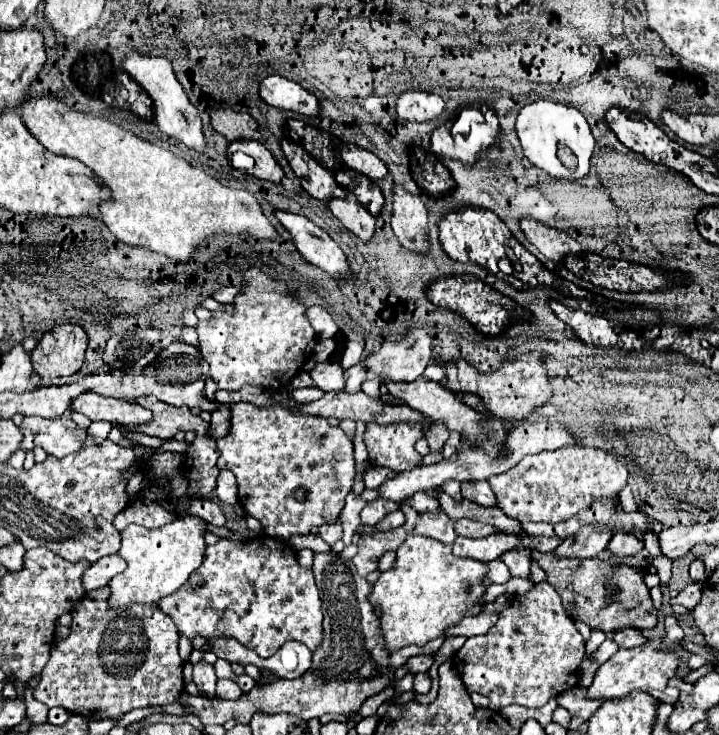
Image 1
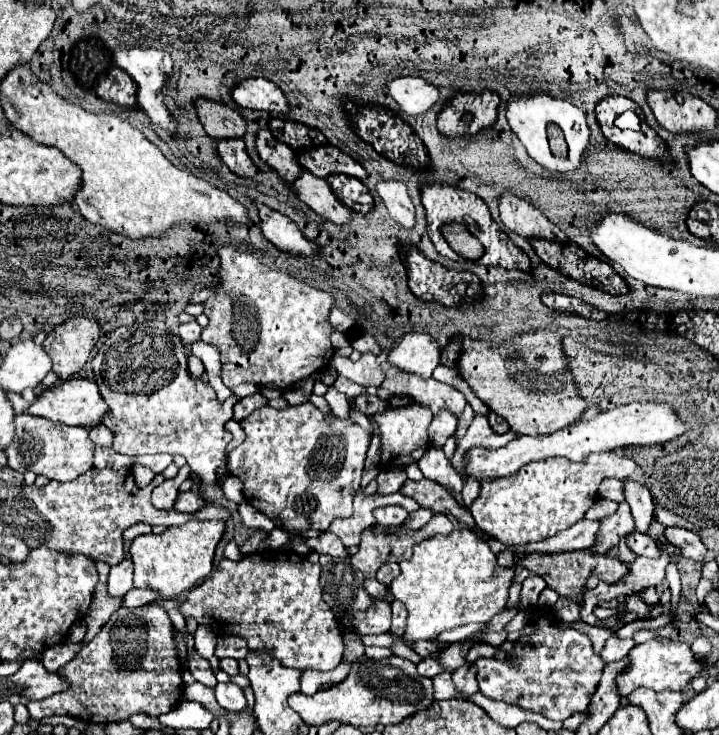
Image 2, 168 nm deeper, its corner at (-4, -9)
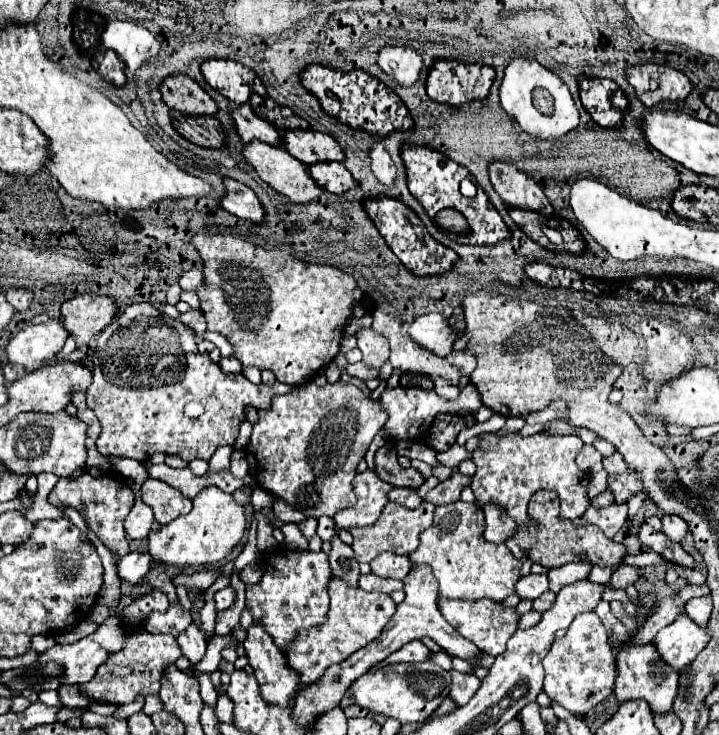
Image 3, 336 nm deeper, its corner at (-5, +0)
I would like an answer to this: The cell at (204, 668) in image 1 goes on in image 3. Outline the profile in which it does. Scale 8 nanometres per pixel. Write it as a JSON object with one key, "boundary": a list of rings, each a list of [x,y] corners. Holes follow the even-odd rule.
{"boundary":[[[191,624],[185,632],[181,632],[181,636],[177,636],[177,644],[181,646],[183,654],[191,660],[191,666],[195,666],[203,658],[205,648],[207,648],[205,636],[197,628],[197,624]]]}

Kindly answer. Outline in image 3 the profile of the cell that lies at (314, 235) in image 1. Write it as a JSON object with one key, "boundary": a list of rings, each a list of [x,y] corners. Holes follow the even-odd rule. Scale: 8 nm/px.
{"boundary":[[[223,178],[223,184],[225,184],[225,196],[219,200],[219,206],[233,216],[251,222],[261,222],[265,212],[255,192],[251,192],[245,184],[239,184],[231,178]]]}

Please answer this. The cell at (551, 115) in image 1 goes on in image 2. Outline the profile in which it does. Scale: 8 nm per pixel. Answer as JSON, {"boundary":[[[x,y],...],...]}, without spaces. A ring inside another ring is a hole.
{"boundary":[[[540,93],[540,95],[532,95],[532,97],[518,97],[514,103],[508,105],[506,117],[508,117],[508,123],[510,123],[512,131],[518,135],[518,139],[526,147],[528,155],[538,165],[542,165],[544,169],[548,169],[552,173],[566,173],[566,171],[578,171],[580,169],[584,153],[586,153],[586,149],[590,145],[590,129],[586,125],[584,113],[576,105],[572,105],[568,101],[562,101],[562,99],[552,99],[552,97]],[[550,123],[558,125],[564,131],[564,137],[566,137],[566,143],[568,143],[568,159],[566,161],[554,157],[550,147],[548,147],[546,127]]]}

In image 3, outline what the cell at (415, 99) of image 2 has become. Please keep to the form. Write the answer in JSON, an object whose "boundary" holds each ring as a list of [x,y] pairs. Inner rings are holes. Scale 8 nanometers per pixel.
{"boundary":[[[383,46],[377,54],[377,64],[403,86],[413,86],[423,68],[419,52],[407,46]]]}

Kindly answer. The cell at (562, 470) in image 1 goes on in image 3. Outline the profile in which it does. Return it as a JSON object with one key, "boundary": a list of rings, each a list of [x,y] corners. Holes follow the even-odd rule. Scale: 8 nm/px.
{"boundary":[[[511,430],[505,434],[499,432],[483,432],[479,434],[479,446],[473,452],[473,462],[477,464],[477,472],[473,476],[473,484],[471,490],[477,498],[477,504],[483,506],[487,502],[495,502],[499,506],[505,508],[505,512],[515,520],[517,526],[525,526],[529,520],[527,516],[527,504],[531,500],[531,496],[537,490],[555,490],[561,498],[561,518],[569,518],[575,520],[579,516],[583,516],[583,512],[589,506],[589,498],[587,498],[587,474],[581,472],[575,464],[575,456],[581,450],[583,442],[579,436],[549,436],[549,434],[535,434],[535,436],[521,436],[519,430]]]}

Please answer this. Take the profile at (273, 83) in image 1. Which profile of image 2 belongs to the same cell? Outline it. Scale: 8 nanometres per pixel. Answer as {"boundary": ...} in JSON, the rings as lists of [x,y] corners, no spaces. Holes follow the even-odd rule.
{"boundary":[[[268,79],[242,81],[232,91],[232,97],[240,107],[246,107],[246,109],[274,111],[274,113],[288,113],[292,109],[284,91]]]}

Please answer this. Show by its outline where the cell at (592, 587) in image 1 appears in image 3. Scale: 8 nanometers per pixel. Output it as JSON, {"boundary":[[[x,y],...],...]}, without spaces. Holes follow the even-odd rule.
{"boundary":[[[535,492],[529,502],[529,518],[537,520],[537,524],[529,524],[529,528],[517,528],[511,540],[515,540],[517,546],[525,546],[525,552],[533,562],[539,562],[547,568],[557,568],[573,560],[589,560],[591,564],[597,564],[601,568],[617,568],[621,564],[621,558],[625,556],[625,546],[609,540],[597,526],[575,526],[571,520],[561,520],[559,500],[555,492]]]}

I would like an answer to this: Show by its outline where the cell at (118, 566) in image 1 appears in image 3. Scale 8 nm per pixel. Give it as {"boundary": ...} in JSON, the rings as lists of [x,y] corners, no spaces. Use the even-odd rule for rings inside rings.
{"boundary":[[[129,552],[119,562],[119,578],[121,580],[127,580],[131,584],[139,584],[145,578],[145,574],[149,572],[149,568],[151,568],[149,554]]]}

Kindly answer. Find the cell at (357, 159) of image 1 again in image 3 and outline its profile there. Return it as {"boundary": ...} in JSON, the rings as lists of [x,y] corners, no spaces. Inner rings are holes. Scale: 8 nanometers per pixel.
{"boundary":[[[287,130],[281,138],[281,144],[285,144],[285,150],[291,156],[297,156],[303,164],[317,164],[317,162],[343,162],[345,154],[341,146],[323,132],[315,130]]]}

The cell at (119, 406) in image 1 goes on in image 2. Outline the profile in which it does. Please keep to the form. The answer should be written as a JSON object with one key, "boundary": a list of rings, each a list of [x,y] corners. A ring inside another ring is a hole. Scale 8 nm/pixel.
{"boundary":[[[68,379],[68,381],[62,381],[60,385],[56,385],[56,389],[46,391],[44,395],[40,395],[26,409],[26,413],[40,415],[40,417],[46,417],[46,419],[56,421],[56,423],[80,425],[80,427],[90,429],[90,427],[100,425],[104,413],[108,413],[108,407],[106,407],[106,401],[100,397],[98,385],[94,381],[90,381],[90,379]]]}

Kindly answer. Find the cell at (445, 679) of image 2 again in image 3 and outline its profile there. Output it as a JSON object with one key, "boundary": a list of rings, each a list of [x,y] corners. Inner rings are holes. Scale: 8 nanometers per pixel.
{"boundary":[[[451,670],[451,700],[459,706],[465,706],[479,688],[479,678],[475,674],[461,674]]]}

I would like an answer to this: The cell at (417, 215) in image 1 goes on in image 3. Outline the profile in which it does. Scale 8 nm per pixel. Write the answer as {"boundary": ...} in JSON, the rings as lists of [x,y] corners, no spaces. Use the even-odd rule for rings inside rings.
{"boundary":[[[373,142],[371,144],[369,158],[371,158],[371,170],[379,178],[379,182],[385,184],[385,186],[393,186],[397,170],[395,170],[395,164],[393,164],[389,152],[385,152],[381,142]]]}

